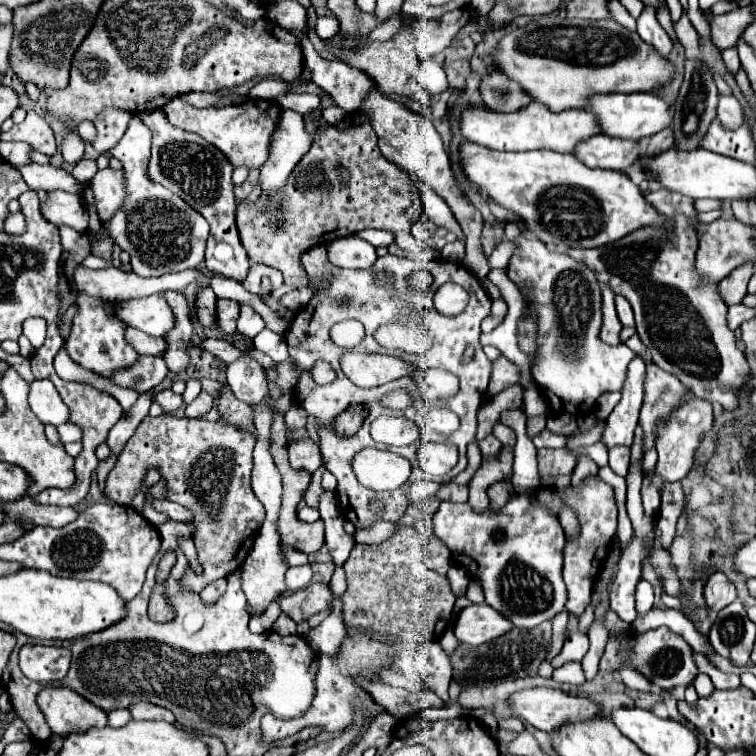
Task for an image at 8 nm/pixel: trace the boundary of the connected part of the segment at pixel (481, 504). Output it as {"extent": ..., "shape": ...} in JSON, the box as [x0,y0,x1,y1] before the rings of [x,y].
{"extent":[468,445,514,509],"shape":[[[504,445],[498,459],[488,459],[480,463],[480,467],[474,471],[474,477],[470,479],[470,499],[468,503],[476,509],[484,509],[488,507],[488,497],[486,497],[486,489],[492,485],[492,483],[498,483],[498,481],[504,481],[504,477],[510,473],[512,469],[512,459],[514,459],[514,449],[510,445]]]}

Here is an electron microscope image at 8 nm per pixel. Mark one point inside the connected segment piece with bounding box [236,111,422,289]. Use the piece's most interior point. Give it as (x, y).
(314, 208)

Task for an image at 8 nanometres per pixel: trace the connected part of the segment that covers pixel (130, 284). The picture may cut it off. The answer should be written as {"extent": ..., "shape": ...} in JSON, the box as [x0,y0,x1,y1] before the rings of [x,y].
{"extent":[74,265,208,301],"shape":[[[82,265],[76,267],[74,271],[74,285],[78,287],[80,293],[86,293],[86,295],[92,295],[92,297],[102,297],[106,301],[126,301],[126,299],[134,299],[134,297],[148,297],[148,295],[154,295],[154,293],[162,293],[166,289],[174,289],[174,291],[180,291],[184,289],[186,285],[194,283],[194,281],[200,281],[204,275],[208,273],[202,273],[198,269],[186,269],[186,271],[178,271],[178,273],[170,273],[170,275],[162,275],[162,277],[156,277],[156,279],[142,279],[138,277],[136,273],[124,273],[120,269],[116,269],[114,265],[106,267],[106,269],[86,269]]]}

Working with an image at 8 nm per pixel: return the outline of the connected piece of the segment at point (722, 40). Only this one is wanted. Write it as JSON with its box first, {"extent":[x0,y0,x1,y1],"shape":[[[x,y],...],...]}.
{"extent":[710,7,754,51],"shape":[[[740,7],[726,15],[714,15],[714,19],[710,21],[710,27],[712,27],[712,37],[716,47],[720,51],[726,47],[734,47],[740,31],[743,31],[752,21],[754,21],[752,7]]]}

